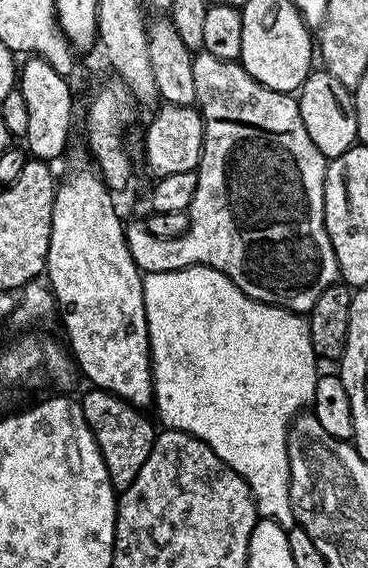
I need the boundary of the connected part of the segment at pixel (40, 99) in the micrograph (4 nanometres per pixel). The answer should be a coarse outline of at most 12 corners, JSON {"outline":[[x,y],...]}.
{"outline":[[22,60],[30,158],[54,161],[71,139],[75,99],[49,61]]}

